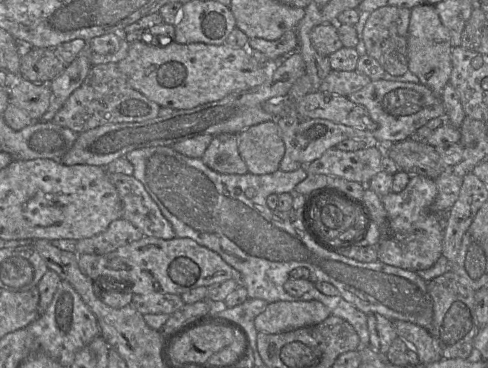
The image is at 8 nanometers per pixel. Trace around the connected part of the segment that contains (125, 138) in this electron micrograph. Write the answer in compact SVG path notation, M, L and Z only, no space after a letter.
M295 51L280 62L274 62L268 79L248 90L231 93L218 101L192 109L175 109L170 117L157 116L140 122L106 124L81 132L72 148L62 157L61 163L68 166L89 164L105 168L115 159L125 157L133 150L157 146L173 147L180 141L205 134L238 134L250 126L275 120L275 117L264 111L262 105L266 101L283 99L292 85L304 74L305 62L300 52Z

